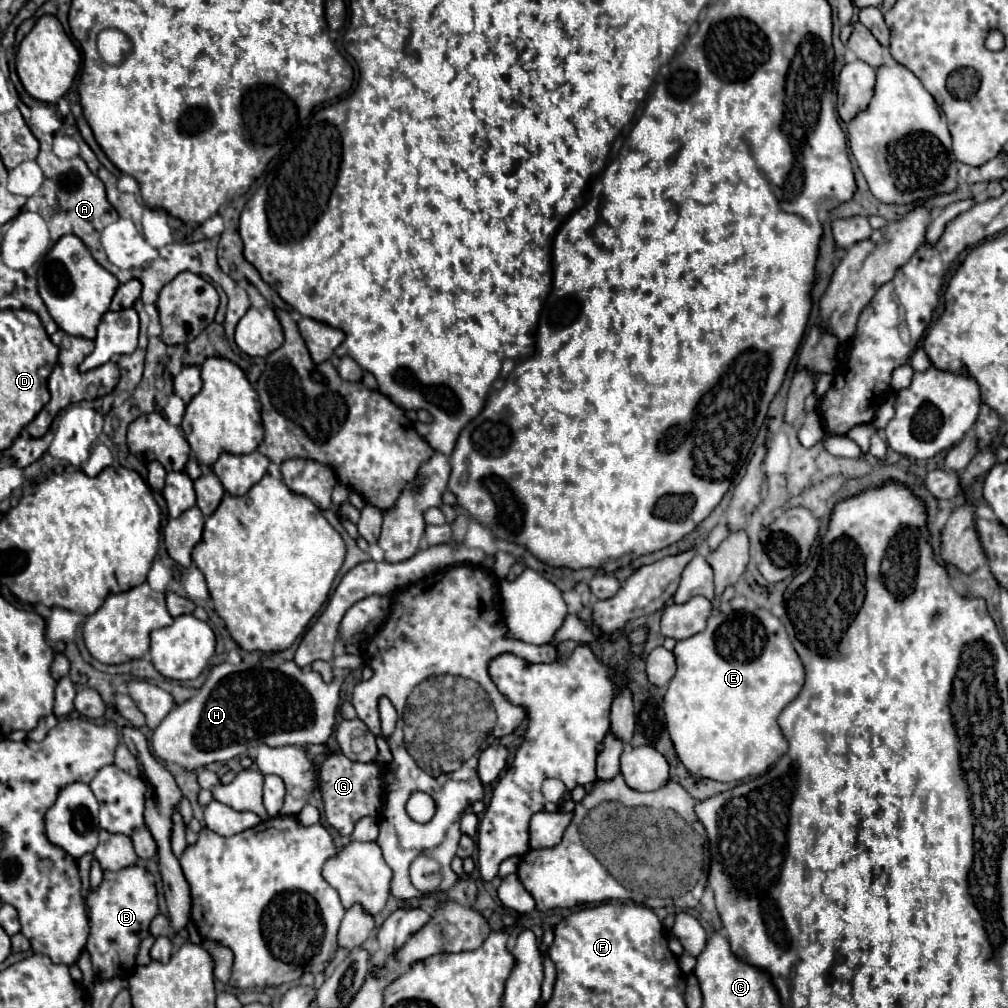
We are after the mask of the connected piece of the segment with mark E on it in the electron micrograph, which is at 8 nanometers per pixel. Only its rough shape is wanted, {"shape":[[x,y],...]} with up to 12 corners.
{"shape":[[768,610],[672,650],[680,762],[736,782],[786,750],[804,666]]}

